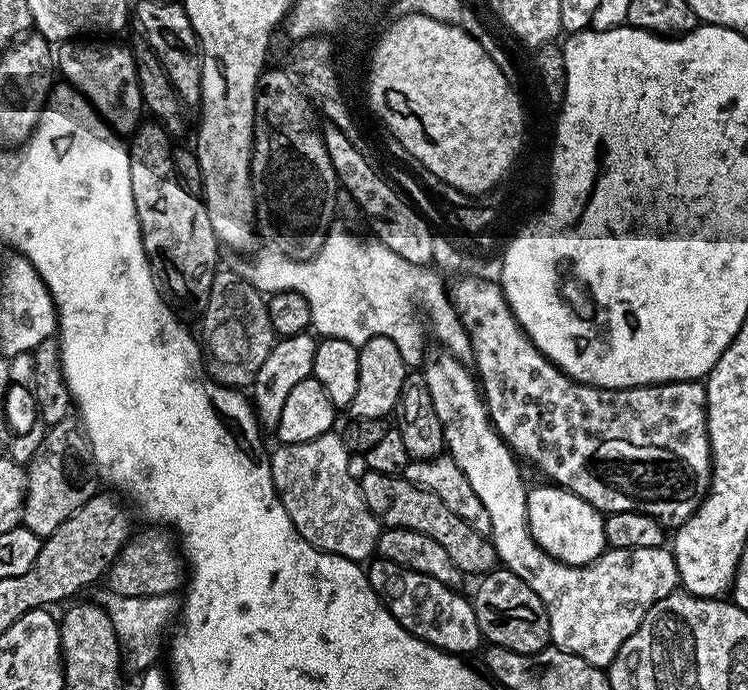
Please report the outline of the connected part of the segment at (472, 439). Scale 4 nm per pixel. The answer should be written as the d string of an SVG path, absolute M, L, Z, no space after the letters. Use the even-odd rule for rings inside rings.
M440 350L440 353L428 365L426 364L423 365L422 375L430 390L430 402L434 404L434 414L438 414L438 422L442 422L444 447L447 455L451 456L452 461L464 471L474 494L478 494L482 506L488 511L490 539L496 547L497 561L514 574L518 574L518 578L522 578L522 582L526 582L526 586L530 586L530 590L534 590L534 594L542 598L542 606L546 606L546 614L550 618L551 643L555 647L590 662L596 668L607 669L618 654L622 642L626 642L630 634L640 629L640 624L644 621L644 615L650 610L650 606L677 591L676 563L671 551L667 547L634 550L608 548L594 562L581 568L571 568L569 564L558 562L553 556L546 554L546 550L542 550L538 542L534 542L528 529L526 502L529 489L524 488L524 480L520 477L521 465L512 449L492 427L488 409L484 406L484 397L473 373L469 369L468 373L460 365L463 363L457 357L444 350Z

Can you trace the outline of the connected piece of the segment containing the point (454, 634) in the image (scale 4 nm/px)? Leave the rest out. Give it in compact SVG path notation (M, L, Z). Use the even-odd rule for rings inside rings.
M376 558L371 564L372 568L367 569L368 581L375 590L376 597L410 634L438 650L461 658L467 657L467 652L474 651L476 647L481 647L478 618L474 618L474 606L467 595L463 596L463 591L438 582L438 578L418 574L418 570L398 566L389 560Z

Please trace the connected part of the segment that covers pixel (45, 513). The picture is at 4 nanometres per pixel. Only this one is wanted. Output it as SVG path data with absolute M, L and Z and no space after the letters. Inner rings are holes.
M56 426L49 427L48 432L37 443L34 456L26 465L28 473L28 492L24 496L23 527L32 531L35 536L47 538L66 522L88 501L89 489L79 488L68 477L68 468L64 465L64 455L68 452L68 444L64 441L61 429Z

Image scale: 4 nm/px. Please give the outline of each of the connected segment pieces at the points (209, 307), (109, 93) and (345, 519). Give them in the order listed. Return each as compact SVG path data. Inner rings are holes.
M220 270L210 286L210 298L204 303L202 315L202 359L207 375L226 388L247 389L278 339L270 326L265 297L247 279L236 280L234 273Z
M65 40L55 49L54 60L58 65L65 81L71 84L83 94L85 100L96 109L96 115L117 134L131 134L140 127L142 117L146 109L144 100L140 96L138 86L138 74L136 73L136 58L131 47L123 48L120 44L88 44L92 42L77 42L76 40Z
M330 431L310 442L280 444L273 452L271 449L272 477L290 522L294 522L306 542L323 552L364 562L376 552L382 525L366 506L357 477L352 477L348 465L348 448L343 438L336 435Z

